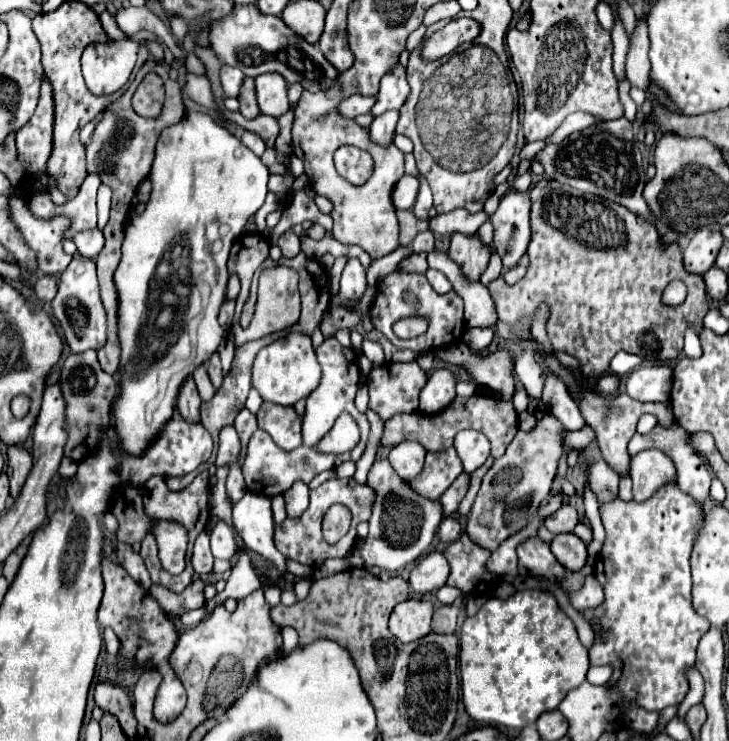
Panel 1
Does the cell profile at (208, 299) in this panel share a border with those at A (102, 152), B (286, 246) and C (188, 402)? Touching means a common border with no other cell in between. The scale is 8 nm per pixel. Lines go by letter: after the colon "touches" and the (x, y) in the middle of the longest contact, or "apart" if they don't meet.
A: touches (117, 294)
B: apart
C: touches (179, 389)

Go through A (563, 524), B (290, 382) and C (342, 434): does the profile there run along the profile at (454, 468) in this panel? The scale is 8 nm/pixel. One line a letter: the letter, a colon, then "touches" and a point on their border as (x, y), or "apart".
A: apart
B: apart
C: apart

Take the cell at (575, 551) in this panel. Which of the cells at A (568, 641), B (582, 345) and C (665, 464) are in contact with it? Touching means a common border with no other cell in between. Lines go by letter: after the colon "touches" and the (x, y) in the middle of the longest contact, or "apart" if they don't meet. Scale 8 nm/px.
A: apart
B: apart
C: apart

